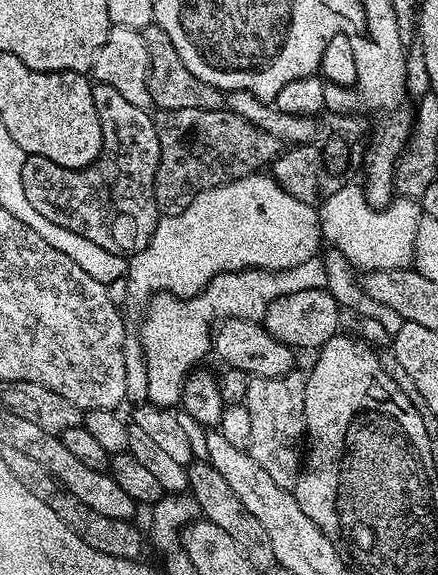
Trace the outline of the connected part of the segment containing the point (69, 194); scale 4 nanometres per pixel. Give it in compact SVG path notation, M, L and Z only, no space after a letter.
M93 84L93 101L101 127L101 153L97 155L97 161L86 168L64 168L51 162L51 158L26 155L23 162L23 190L32 204L53 208L54 217L60 218L68 227L80 230L87 239L95 242L95 246L108 252L132 254L143 250L147 242L151 242L151 234L155 234L159 219L153 197L153 183L159 166L157 125L146 109L127 102L127 98L106 84Z

